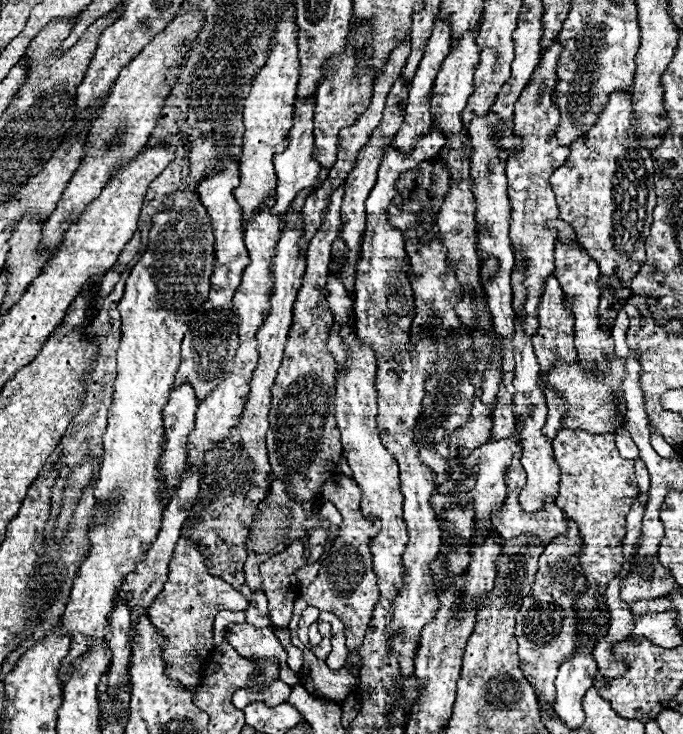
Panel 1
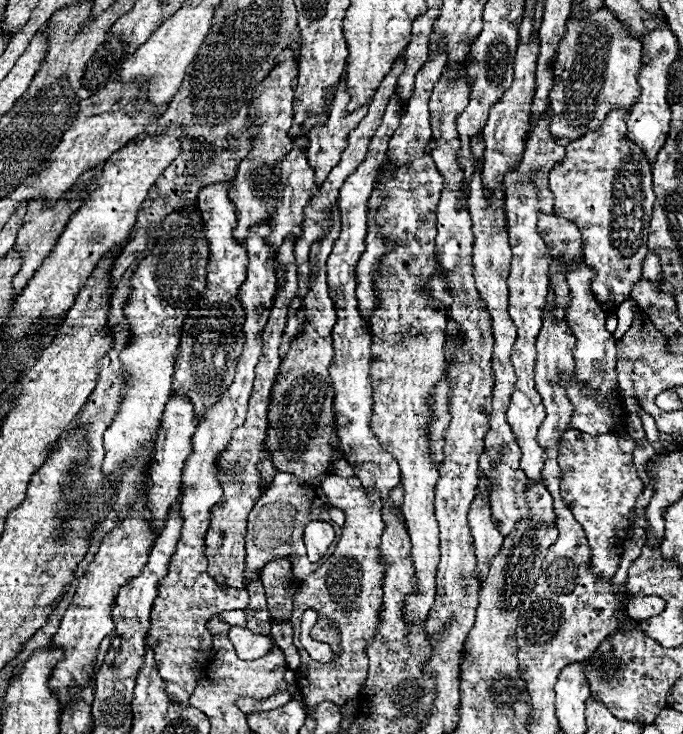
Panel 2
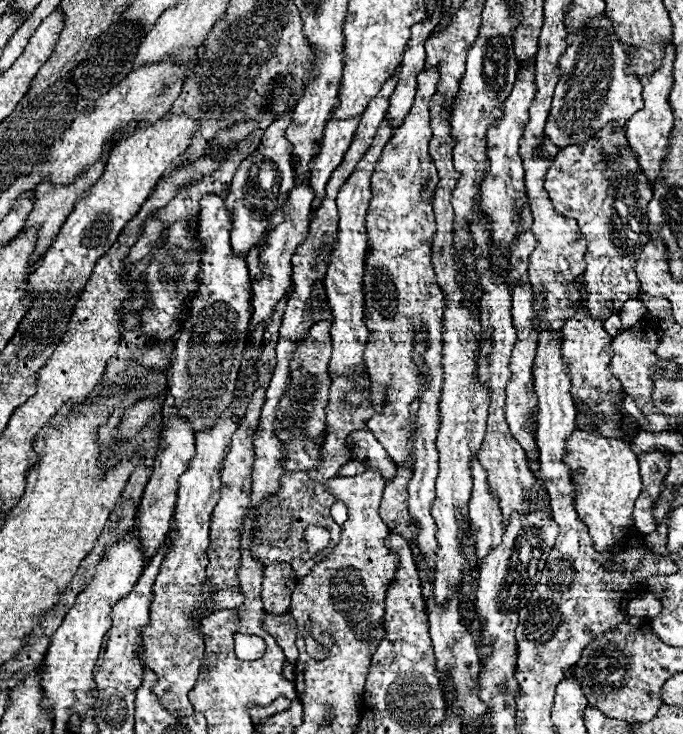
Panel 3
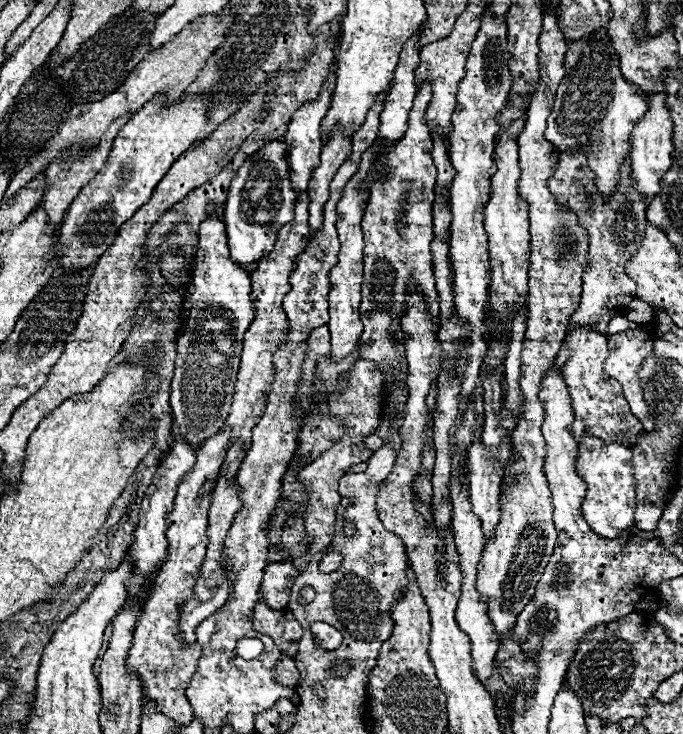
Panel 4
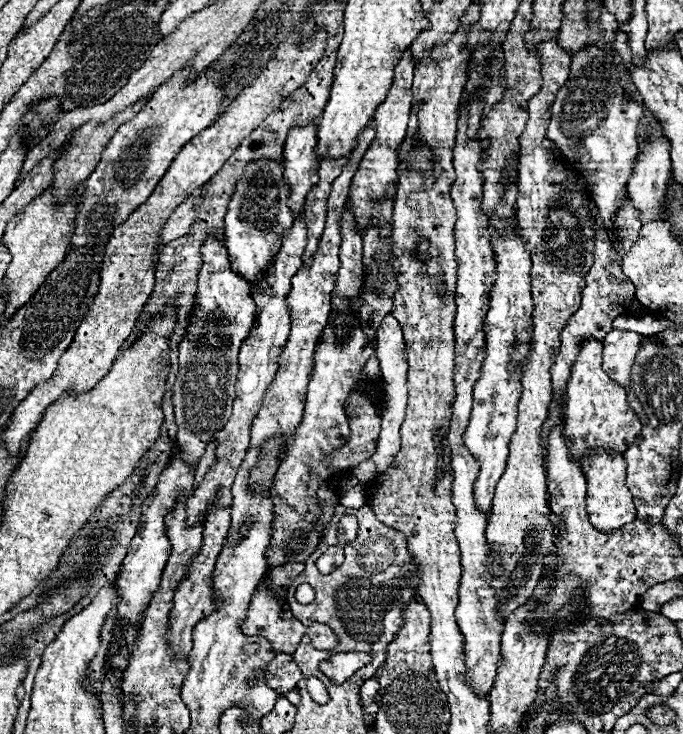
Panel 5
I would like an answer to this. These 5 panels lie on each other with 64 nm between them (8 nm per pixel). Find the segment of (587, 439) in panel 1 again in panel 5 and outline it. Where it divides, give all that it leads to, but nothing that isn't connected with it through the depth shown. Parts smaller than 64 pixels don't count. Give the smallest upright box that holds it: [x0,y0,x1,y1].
[582,454,636,532]

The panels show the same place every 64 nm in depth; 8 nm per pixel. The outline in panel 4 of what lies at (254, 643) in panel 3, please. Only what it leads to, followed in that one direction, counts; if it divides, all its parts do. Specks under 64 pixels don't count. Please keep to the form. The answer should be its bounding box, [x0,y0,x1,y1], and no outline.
[238,638,264,660]

